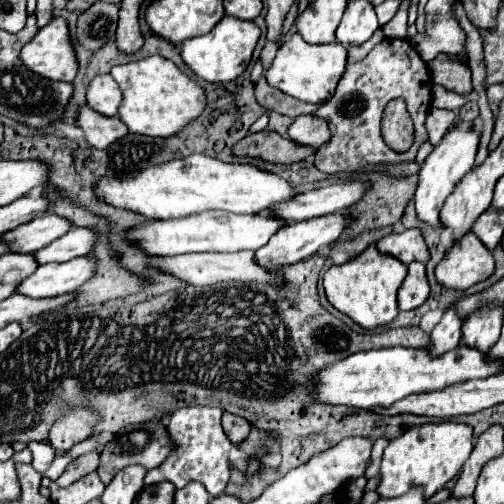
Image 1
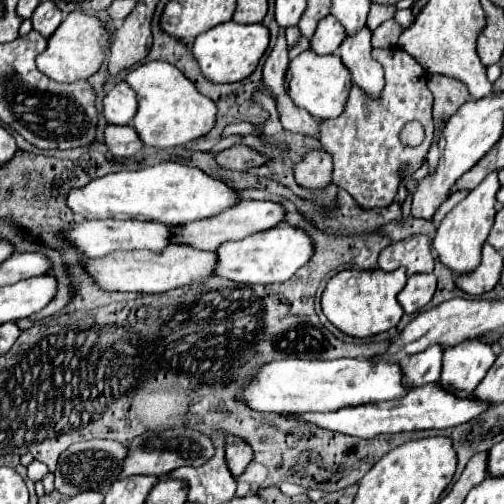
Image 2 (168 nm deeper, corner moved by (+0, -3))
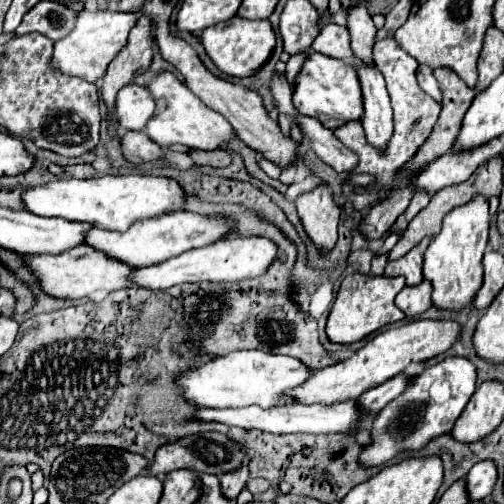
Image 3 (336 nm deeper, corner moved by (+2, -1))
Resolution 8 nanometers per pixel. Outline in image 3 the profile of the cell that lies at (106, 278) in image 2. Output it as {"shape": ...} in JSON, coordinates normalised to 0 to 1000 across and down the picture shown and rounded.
{"shape":[[[157,486],[153,494],[141,494],[137,502],[121,502],[121,506],[58,506],[54,522],[77,550],[89,581],[105,589],[133,589],[133,593],[161,593],[196,573],[212,581],[232,573],[252,573],[260,569],[256,565],[260,542],[272,538],[272,530],[248,526],[244,518],[224,514],[212,502],[200,502],[177,486]]]}

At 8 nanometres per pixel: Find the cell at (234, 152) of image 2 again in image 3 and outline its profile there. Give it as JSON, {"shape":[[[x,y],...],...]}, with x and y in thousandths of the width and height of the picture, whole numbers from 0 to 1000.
{"shape":[[[423,296],[423,300],[375,300],[379,315],[387,319],[387,327],[415,327],[415,331],[450,331],[458,327],[458,304],[446,296]]]}

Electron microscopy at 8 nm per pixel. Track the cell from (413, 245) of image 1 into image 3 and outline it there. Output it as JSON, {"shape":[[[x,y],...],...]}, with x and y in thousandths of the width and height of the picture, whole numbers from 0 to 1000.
{"shape":[[[839,470],[831,486],[823,486],[804,510],[788,518],[768,518],[764,546],[768,550],[788,550],[800,546],[808,554],[808,565],[827,565],[839,558],[839,502],[851,486],[855,470]]]}

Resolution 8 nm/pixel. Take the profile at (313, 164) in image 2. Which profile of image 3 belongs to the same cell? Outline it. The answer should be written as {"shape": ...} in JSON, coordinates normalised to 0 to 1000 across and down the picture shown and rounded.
{"shape":[[[645,363],[609,383],[597,383],[585,395],[585,407],[621,482],[637,494],[657,494],[669,478],[669,446],[677,427],[673,407],[661,399],[657,371]]]}

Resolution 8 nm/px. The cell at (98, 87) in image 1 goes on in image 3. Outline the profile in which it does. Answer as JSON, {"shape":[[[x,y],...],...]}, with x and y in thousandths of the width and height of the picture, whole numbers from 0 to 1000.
{"shape":[[[256,165],[236,177],[228,200],[228,232],[244,260],[280,260],[304,216],[304,192],[296,192],[288,173]]]}

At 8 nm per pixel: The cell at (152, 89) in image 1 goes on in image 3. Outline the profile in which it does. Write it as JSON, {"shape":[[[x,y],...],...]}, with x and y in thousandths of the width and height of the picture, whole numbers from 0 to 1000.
{"shape":[[[315,141],[312,149],[304,149],[304,157],[288,169],[296,177],[296,185],[308,196],[308,224],[300,228],[300,236],[288,248],[288,264],[315,288],[315,292],[335,292],[347,284],[359,284],[375,296],[403,296],[403,300],[419,300],[438,292],[442,284],[450,284],[462,268],[462,252],[454,248],[454,240],[423,220],[419,212],[411,212],[367,165],[359,165],[339,141]]]}

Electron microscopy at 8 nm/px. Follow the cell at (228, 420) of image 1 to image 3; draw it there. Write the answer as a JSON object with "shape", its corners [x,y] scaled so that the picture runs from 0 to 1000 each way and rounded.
{"shape":[[[490,919],[474,923],[466,935],[450,935],[450,938],[442,938],[435,950],[438,950],[438,974],[446,978],[446,986],[466,990],[466,986],[474,982],[474,974],[486,966],[490,950],[494,950]]]}

